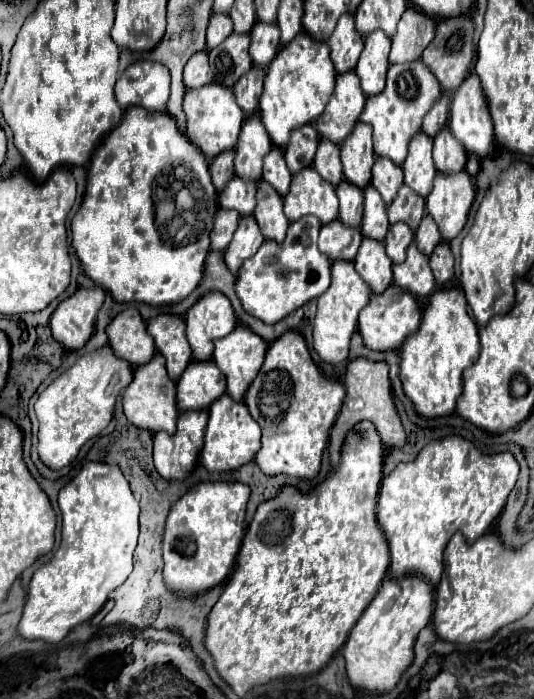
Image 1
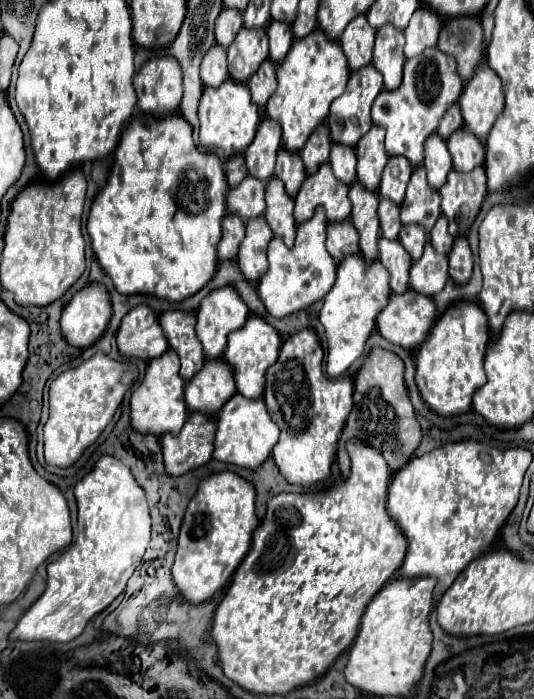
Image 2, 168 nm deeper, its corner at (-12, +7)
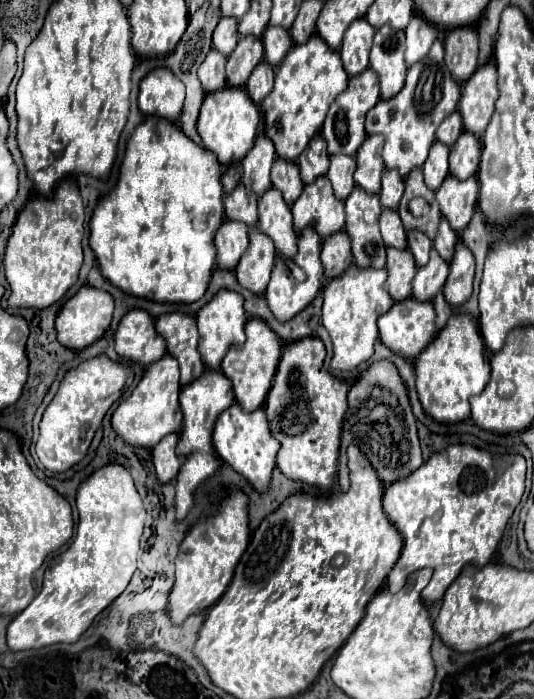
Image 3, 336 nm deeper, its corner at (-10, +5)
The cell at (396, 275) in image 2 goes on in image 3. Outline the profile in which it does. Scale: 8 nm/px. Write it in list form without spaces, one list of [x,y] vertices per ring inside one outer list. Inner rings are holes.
[[[388,248],[388,280],[386,288],[388,294],[396,300],[402,302],[412,296],[412,280],[416,274],[416,262],[410,250],[398,250],[398,248]]]

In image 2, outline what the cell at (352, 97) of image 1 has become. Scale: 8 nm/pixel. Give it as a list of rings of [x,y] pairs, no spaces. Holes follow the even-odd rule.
[[[368,64],[368,66],[350,74],[346,92],[340,98],[336,98],[336,102],[332,102],[330,114],[328,114],[328,128],[330,128],[330,134],[332,134],[334,142],[346,144],[346,146],[356,146],[356,142],[372,126],[370,106],[372,106],[374,98],[380,94],[380,90],[382,90],[382,78],[380,78],[380,72],[372,64]]]

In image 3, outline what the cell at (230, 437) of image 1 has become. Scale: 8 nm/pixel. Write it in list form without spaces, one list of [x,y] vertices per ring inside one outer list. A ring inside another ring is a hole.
[[[232,404],[216,420],[214,428],[214,446],[218,456],[230,464],[240,476],[244,476],[256,492],[268,492],[272,470],[276,468],[276,454],[280,450],[278,440],[270,434],[268,420],[262,408],[254,412],[244,412],[238,404]]]

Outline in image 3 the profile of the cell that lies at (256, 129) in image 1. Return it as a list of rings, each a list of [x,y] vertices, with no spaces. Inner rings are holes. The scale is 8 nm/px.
[[[258,136],[254,148],[242,160],[242,184],[256,196],[262,196],[272,188],[270,168],[274,164],[274,158],[274,142],[268,136]]]

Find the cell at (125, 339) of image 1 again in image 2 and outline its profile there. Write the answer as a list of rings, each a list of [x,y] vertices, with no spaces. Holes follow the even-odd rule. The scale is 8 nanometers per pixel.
[[[138,304],[122,318],[116,342],[120,354],[136,356],[142,360],[158,358],[168,350],[158,316],[146,304]]]

